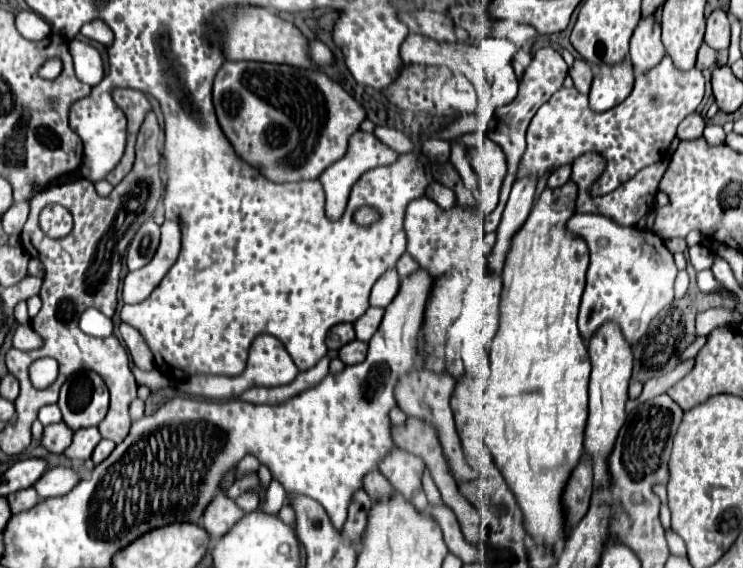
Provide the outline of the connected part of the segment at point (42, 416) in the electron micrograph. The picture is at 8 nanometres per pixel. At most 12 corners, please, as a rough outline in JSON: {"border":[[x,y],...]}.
{"border":[[46,405],[38,413],[44,427],[62,421],[58,405]]}

